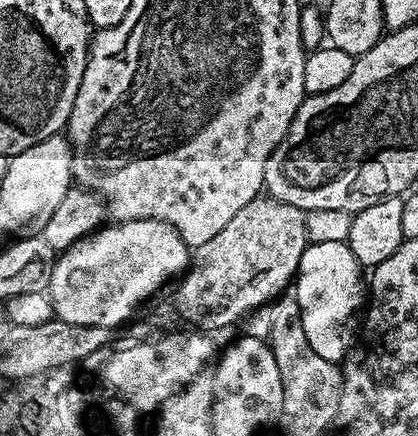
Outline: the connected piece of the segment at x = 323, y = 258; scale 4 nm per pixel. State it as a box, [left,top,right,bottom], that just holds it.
[294,242,366,364]

